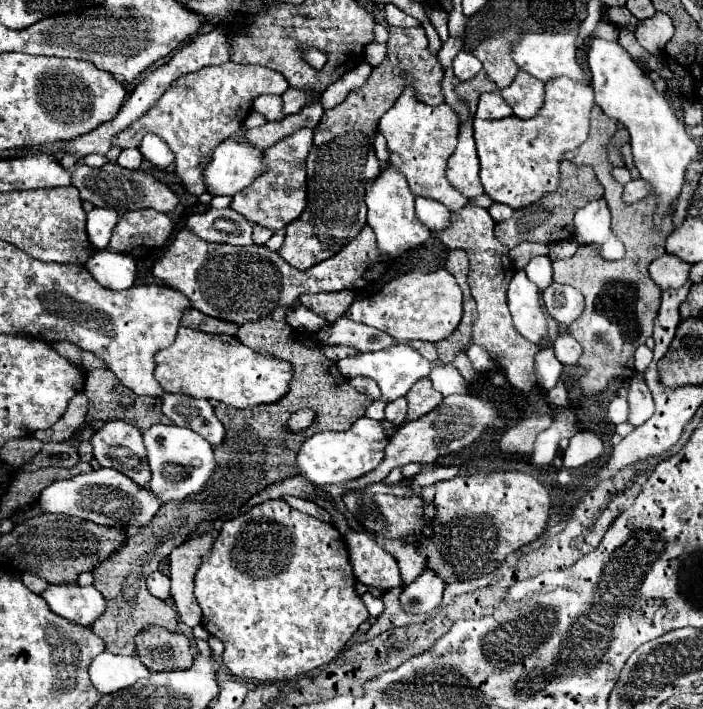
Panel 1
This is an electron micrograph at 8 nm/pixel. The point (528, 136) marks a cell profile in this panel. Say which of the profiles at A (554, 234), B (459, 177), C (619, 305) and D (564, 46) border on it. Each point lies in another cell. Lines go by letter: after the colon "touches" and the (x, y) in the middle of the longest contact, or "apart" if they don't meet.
A: touches (548, 191)
B: touches (477, 156)
C: touches (588, 130)
D: touches (570, 78)

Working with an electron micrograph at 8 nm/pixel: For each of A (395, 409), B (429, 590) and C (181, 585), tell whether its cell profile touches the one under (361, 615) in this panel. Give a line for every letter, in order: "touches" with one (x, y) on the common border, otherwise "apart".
A: apart
B: apart
C: touches (194, 575)

